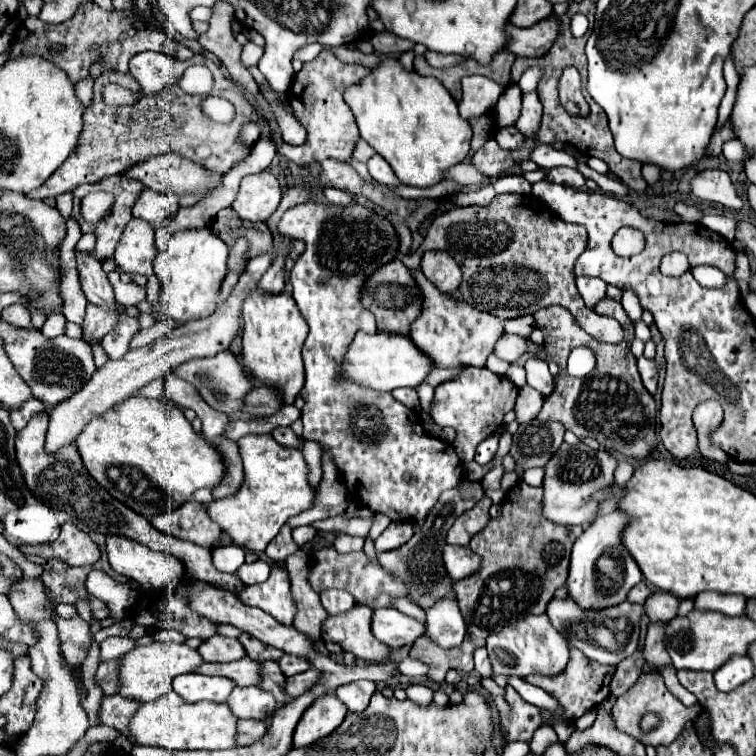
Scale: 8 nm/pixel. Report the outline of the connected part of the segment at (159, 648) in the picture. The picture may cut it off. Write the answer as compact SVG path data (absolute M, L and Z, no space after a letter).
M155 641L145 647L137 647L131 653L127 653L121 659L119 667L119 679L121 679L121 689L119 695L131 697L137 701L153 701L165 693L169 693L171 681L181 675L181 673L193 673L203 665L203 659L199 651L187 647L185 643L175 643L175 641Z

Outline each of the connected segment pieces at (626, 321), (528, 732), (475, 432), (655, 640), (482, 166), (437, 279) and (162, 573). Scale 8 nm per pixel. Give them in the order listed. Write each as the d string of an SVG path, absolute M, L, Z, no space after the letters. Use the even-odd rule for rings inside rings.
M613 299L599 301L599 303L597 303L597 307L595 307L595 313L617 319L617 321L621 323L623 331L625 331L625 333L631 333L631 339L633 339L633 323L631 323L631 319L627 317L627 313L625 313L625 309L621 307L621 303L615 303Z
M511 685L505 687L505 699L511 705L511 713L503 715L499 719L501 731L507 733L505 739L507 741L525 741L525 743L529 743L535 729L539 729L543 725L543 719L539 715L541 709L523 701L521 695Z
M463 367L455 379L435 387L435 401L429 415L439 427L455 429L455 451L463 463L471 463L477 445L503 425L503 415L513 409L517 391L507 377L495 375L487 367Z
M657 621L657 623L651 623L649 625L649 631L647 631L647 641L645 641L645 659L647 663L653 667L653 669L659 669L659 667L665 667L669 665L669 653L665 649L665 643L663 643L663 637L665 637L665 625L663 621Z
M527 139L525 147L519 149L519 151L505 151L497 145L497 141L487 141L485 147L481 147L471 157L471 165L487 177L497 177L497 175L513 169L515 161L529 159L531 149L533 149L533 139Z
M425 251L421 269L441 293L451 293L461 283L461 269L447 251Z
M107 535L107 557L109 557L109 563L111 567L125 575L127 579L133 579L137 581L143 589L175 589L177 583L181 581L183 577L183 565L181 561L177 561L175 557L171 555L165 555L165 553L157 553L129 537L121 537L121 535Z

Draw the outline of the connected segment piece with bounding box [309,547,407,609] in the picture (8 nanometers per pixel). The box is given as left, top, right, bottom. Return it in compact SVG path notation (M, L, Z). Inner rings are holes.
M333 547L315 551L311 555L309 583L315 591L323 591L329 587L345 589L357 599L357 603L369 605L371 609L391 607L391 597L407 597L405 585L401 585L401 581L397 581L391 573L385 573L385 569L381 569L379 561L371 561L363 551L347 553L347 555L337 553Z

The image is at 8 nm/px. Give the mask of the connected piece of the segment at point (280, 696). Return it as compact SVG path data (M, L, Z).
M265 661L263 663L263 681L261 681L261 687L275 695L279 707L287 705L287 703L291 703L295 699L295 697L287 695L287 691L285 691L285 679L287 677L283 675L283 671L281 671L281 667L277 663L273 663L273 661Z

